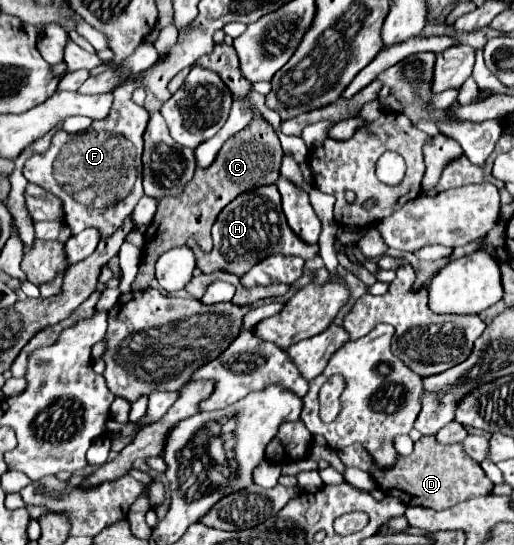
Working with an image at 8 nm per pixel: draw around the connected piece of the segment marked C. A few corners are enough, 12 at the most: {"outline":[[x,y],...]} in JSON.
{"outline":[[254,118],[180,196],[162,198],[132,290],[148,288],[160,254],[194,238],[212,250],[218,212],[274,184],[282,146]]}

